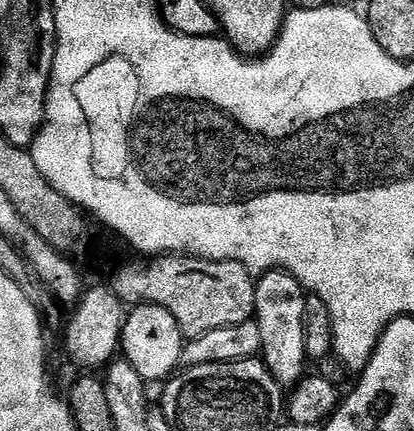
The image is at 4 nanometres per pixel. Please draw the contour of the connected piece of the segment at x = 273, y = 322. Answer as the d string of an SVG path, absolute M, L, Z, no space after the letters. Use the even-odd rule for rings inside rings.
M269 271L256 282L257 308L255 322L257 335L261 337L260 356L269 374L282 387L292 387L301 380L306 372L307 358L304 345L306 290L301 284L284 271ZM305 369L305 370L304 370Z

